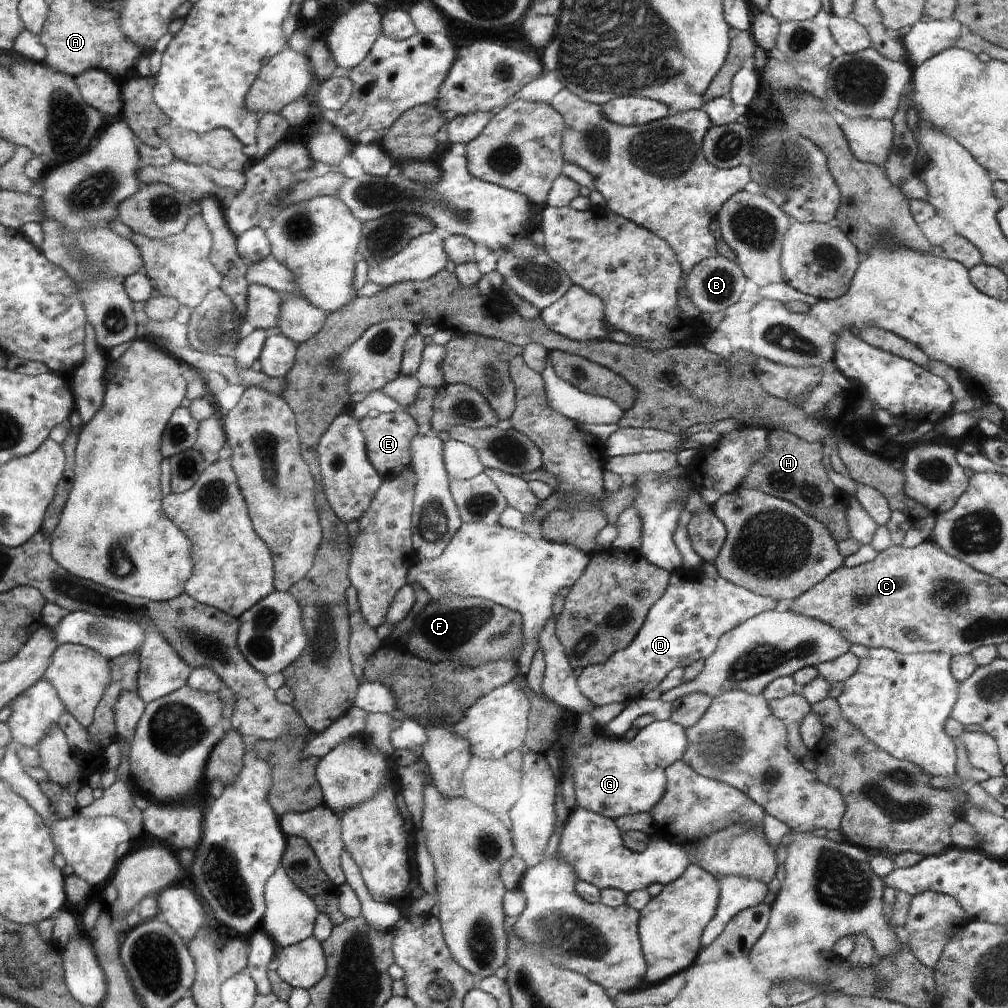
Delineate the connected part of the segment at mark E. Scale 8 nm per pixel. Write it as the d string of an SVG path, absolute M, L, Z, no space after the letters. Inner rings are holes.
M399 409L389 414L381 413L377 418L367 416L363 418L363 432L367 438L367 455L381 478L394 478L407 469L411 463L410 442L418 433L416 422L409 413Z

